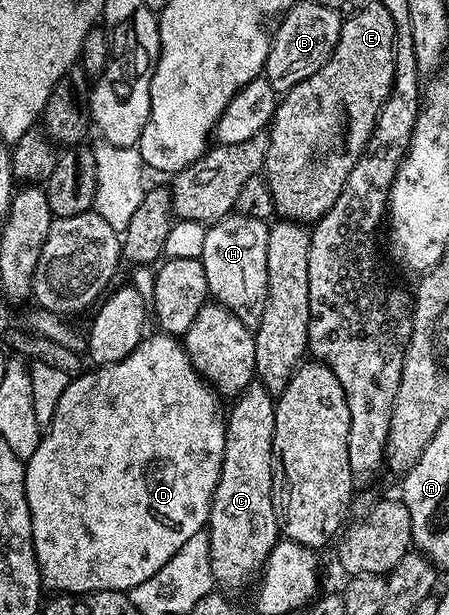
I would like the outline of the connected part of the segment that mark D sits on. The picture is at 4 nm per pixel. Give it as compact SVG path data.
M156 331L153 337L145 336L136 347L120 362L92 367L89 373L81 372L68 381L69 385L60 393L56 406L52 409L52 422L47 422L46 432L38 443L38 451L24 466L24 486L26 503L30 507L32 542L34 555L38 559L40 579L45 590L57 593L97 593L98 591L118 591L123 593L138 583L146 583L154 571L158 571L188 542L198 535L208 524L212 496L218 479L222 475L222 459L226 447L225 414L220 413L221 398L215 389L200 376L188 358L188 352L175 336Z

